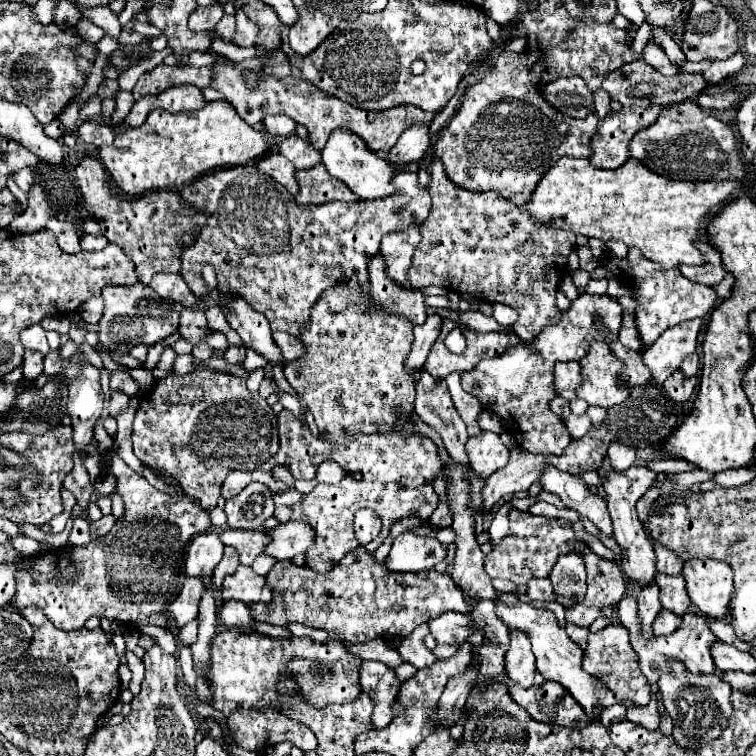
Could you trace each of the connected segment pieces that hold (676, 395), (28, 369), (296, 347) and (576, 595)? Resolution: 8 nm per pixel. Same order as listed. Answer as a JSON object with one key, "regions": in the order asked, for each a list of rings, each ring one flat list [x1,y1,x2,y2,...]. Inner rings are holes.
{"regions":[[[674,373,674,375,670,375,670,377,664,381,664,391,668,393,668,397,670,397,674,403,686,403,686,401,692,397,692,393,694,393,696,383,698,383,696,377,684,379,680,373]],[[26,349,24,351,24,361,22,361,22,371,24,371,24,377,26,379,36,379,40,373,42,373,42,355,38,351,30,351]],[[274,333,272,337,276,345,282,349,282,357,286,357,286,361,298,361,300,357,304,357,306,347,298,339,290,337,288,333]],[[568,553,558,559,558,565,550,571,550,581,554,585,554,593,560,605,572,605,574,601,582,601,586,593,586,571,582,565,582,557,578,553]]]}

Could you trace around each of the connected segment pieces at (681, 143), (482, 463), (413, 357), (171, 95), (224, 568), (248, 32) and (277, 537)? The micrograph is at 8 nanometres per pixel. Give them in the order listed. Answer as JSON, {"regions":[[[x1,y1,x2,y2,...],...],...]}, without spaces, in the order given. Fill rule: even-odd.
{"regions":[[[692,99,662,109,656,123,640,129,630,141,630,155,658,175,678,181,722,181,744,177,748,165,738,153,738,143,728,125,708,111,700,109]],[[482,431,480,437,470,437,466,443,466,453,470,457,470,465,480,479,490,477,494,471,508,465,510,451,500,441,496,433]],[[430,315,426,319,426,323,414,327,414,343,412,343,412,349,404,361,404,369,408,375,414,375,416,371,420,371,424,367,424,361,430,353,430,347,438,337,440,325,442,325,442,317]],[[180,85,180,87,170,87,160,95,146,95,140,101,134,103,132,111,120,121,120,125,112,127,114,135,122,135,132,127,138,127,144,123,146,115,154,109,166,109,170,113,180,113,180,111,194,111,204,105,202,91,194,85]],[[224,547,224,557,218,563,218,569,214,569,214,577,212,577,212,585,214,585,216,591,220,591,220,585,222,585,224,575,234,573,238,565,240,565,238,553,234,553,234,549,230,549,230,547]],[[236,11,236,35,234,35,234,43,242,45,242,47,252,47,256,45,256,37,258,37,258,25,242,11]],[[302,521,284,523,272,529,262,531,266,537,270,537,270,543,264,549,264,555,270,555,274,559,292,559,298,553,304,553,310,547,310,541,314,537,314,531,310,525]]]}

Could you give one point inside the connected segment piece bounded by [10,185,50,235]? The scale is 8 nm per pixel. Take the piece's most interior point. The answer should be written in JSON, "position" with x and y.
{"position":[37,212]}

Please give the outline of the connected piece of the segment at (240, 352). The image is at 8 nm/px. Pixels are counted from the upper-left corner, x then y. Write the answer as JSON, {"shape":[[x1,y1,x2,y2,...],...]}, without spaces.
{"shape":[[228,347,228,349,224,351,224,357,226,357,228,363,232,363,232,365,242,363,244,357,246,357,246,349,244,349,244,347]]}

